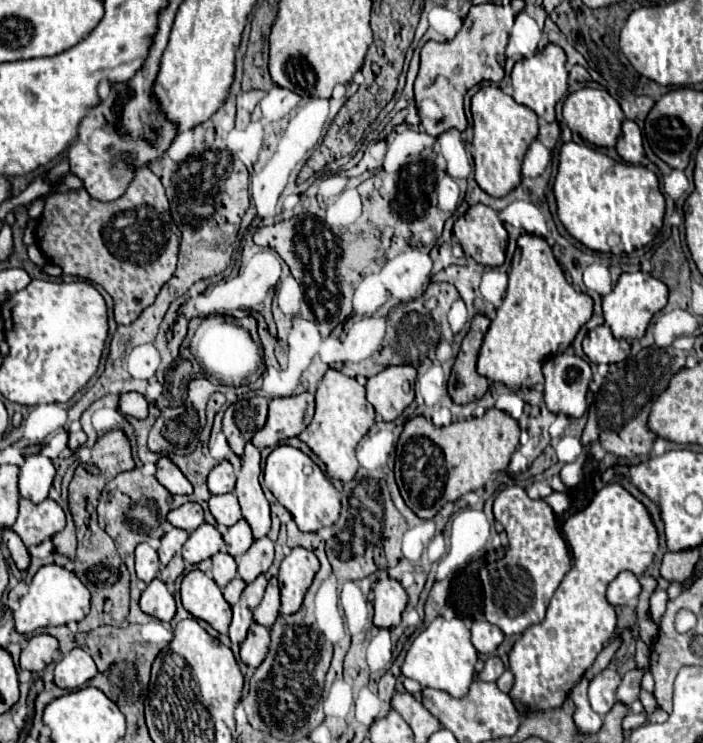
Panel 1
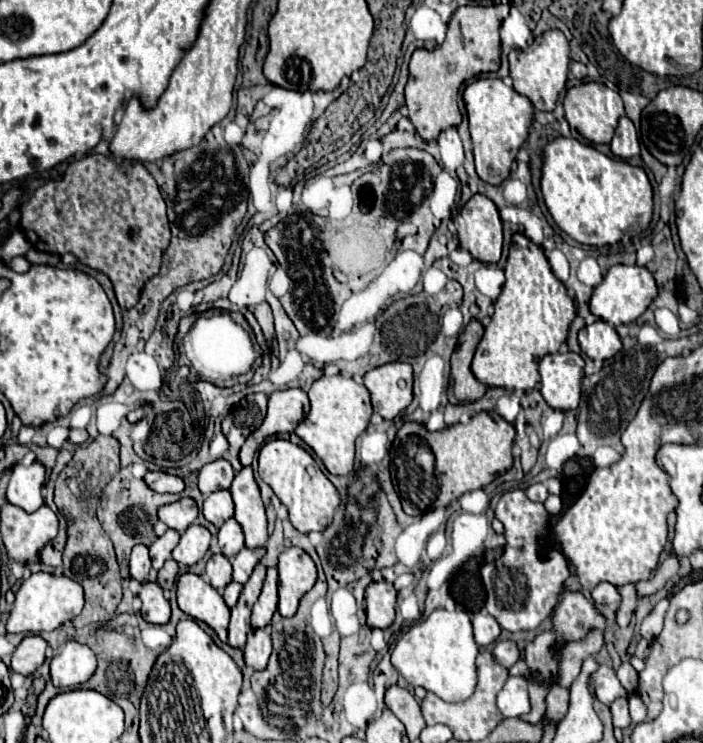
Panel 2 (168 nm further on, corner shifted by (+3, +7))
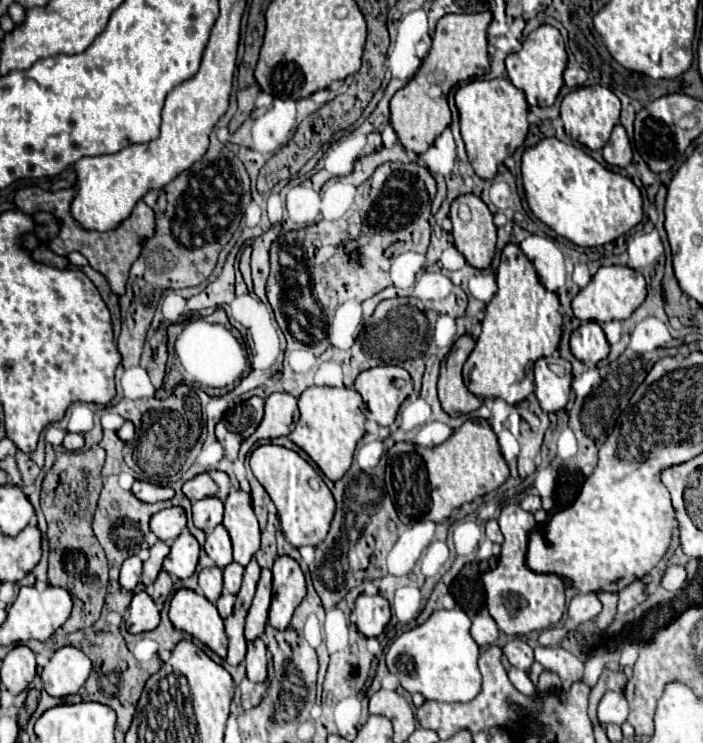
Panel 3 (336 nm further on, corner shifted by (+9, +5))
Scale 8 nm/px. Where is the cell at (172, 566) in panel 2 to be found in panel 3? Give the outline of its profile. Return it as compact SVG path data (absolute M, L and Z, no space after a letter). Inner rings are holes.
M162 569L160 573L158 573L158 579L154 581L154 585L152 585L152 599L158 603L158 605L162 605L168 597L170 597L170 593L172 593L172 579L170 579L170 575Z

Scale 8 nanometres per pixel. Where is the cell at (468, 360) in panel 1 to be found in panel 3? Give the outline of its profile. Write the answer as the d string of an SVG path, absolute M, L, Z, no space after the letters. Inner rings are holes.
M462 335L454 343L450 355L446 357L444 369L440 369L438 397L440 397L442 409L448 415L470 413L482 405L482 401L476 395L472 395L462 381L462 365L466 363L472 349L474 349L474 339L470 335Z

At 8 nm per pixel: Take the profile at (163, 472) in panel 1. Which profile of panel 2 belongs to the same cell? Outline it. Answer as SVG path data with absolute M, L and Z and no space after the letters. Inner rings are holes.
M160 471L146 473L144 483L156 493L182 493L182 489L184 489L184 481L180 477L160 473Z

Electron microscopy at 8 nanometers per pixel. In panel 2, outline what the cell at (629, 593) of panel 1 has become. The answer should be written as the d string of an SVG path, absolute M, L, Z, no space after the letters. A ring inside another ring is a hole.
M600 583L592 589L592 601L596 605L606 605L606 607L614 607L618 609L620 605L620 595L616 591L616 587L612 583Z

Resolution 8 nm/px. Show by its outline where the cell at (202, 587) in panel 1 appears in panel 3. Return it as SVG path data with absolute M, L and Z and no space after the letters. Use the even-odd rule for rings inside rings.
M178 589L170 601L170 621L174 627L190 633L216 655L226 657L228 639L224 633L224 621L218 615L214 603L192 589Z

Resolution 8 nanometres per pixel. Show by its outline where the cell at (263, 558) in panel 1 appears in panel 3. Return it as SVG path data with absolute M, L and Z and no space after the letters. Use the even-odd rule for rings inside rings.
M230 563L224 567L224 589L232 595L238 593L240 585L242 585L242 575L244 575L244 567L240 563Z

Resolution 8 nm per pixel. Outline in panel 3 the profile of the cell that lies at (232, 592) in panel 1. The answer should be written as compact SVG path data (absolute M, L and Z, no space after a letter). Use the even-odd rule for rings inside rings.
M226 591L218 597L218 601L216 601L216 607L218 607L218 611L220 611L220 617L222 619L226 619L230 613L232 613L232 607L234 607L234 595L226 595Z

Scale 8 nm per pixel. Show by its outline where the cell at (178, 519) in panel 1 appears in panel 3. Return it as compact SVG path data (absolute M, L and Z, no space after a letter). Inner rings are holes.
M182 507L162 509L150 519L150 529L156 533L158 539L162 539L168 545L180 535L184 527L186 527L186 513Z

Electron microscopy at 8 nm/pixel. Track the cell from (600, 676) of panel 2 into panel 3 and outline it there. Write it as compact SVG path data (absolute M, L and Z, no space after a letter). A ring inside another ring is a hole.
M606 691L600 705L598 705L598 719L602 725L608 723L616 723L622 725L628 717L628 703L624 693L616 693L616 691Z

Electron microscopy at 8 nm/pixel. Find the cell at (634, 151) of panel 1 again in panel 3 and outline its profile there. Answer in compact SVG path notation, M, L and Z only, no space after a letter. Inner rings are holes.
M616 125L608 143L602 149L604 159L608 165L614 167L626 167L628 163L632 163L632 147L626 135L626 129L622 125Z

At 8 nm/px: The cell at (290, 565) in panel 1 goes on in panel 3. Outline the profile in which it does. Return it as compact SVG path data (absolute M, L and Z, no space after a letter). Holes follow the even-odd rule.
M280 555L274 561L272 573L274 573L274 583L272 583L274 595L272 595L268 623L274 629L284 631L290 625L294 609L300 605L300 601L306 595L306 581L298 561L288 555Z

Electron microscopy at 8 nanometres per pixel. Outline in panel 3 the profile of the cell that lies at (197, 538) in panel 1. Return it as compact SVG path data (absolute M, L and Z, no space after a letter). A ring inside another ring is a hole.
M184 529L178 535L178 539L172 543L170 553L164 559L164 571L180 579L190 577L198 565L198 551L200 551L200 543L188 529Z

